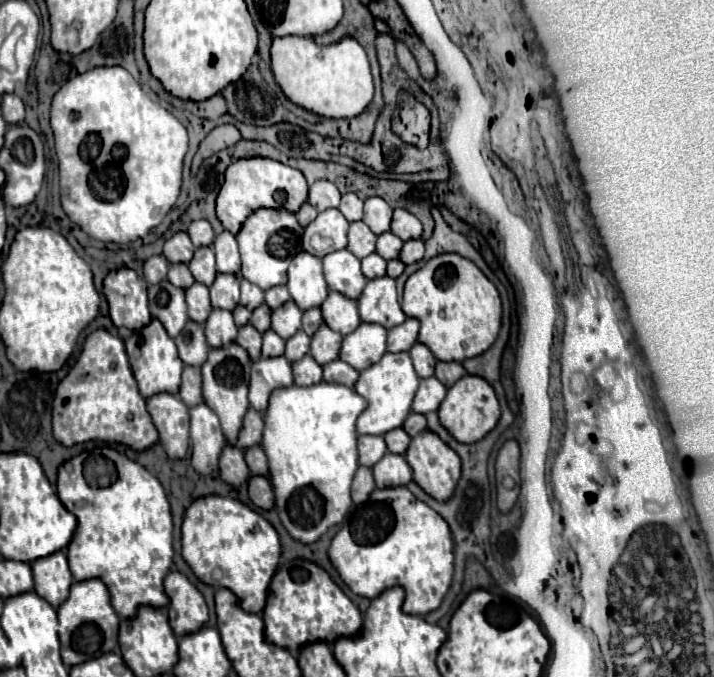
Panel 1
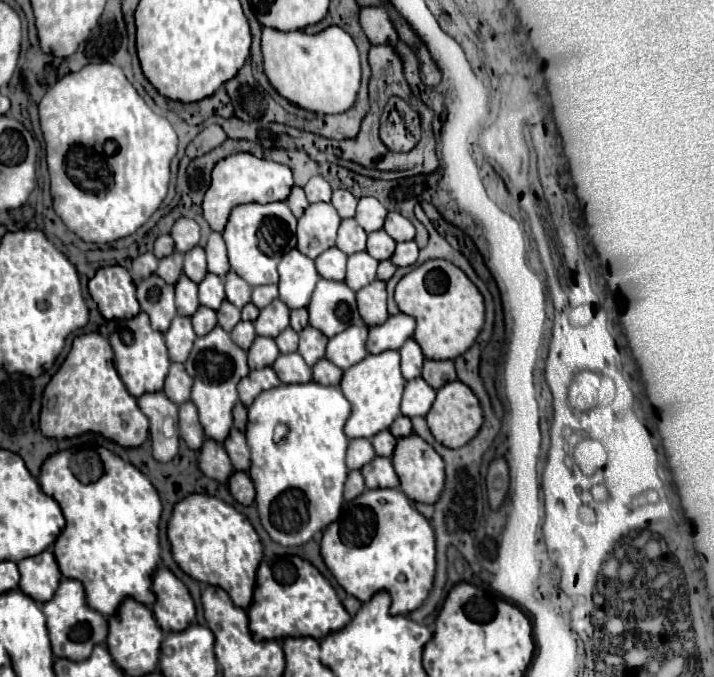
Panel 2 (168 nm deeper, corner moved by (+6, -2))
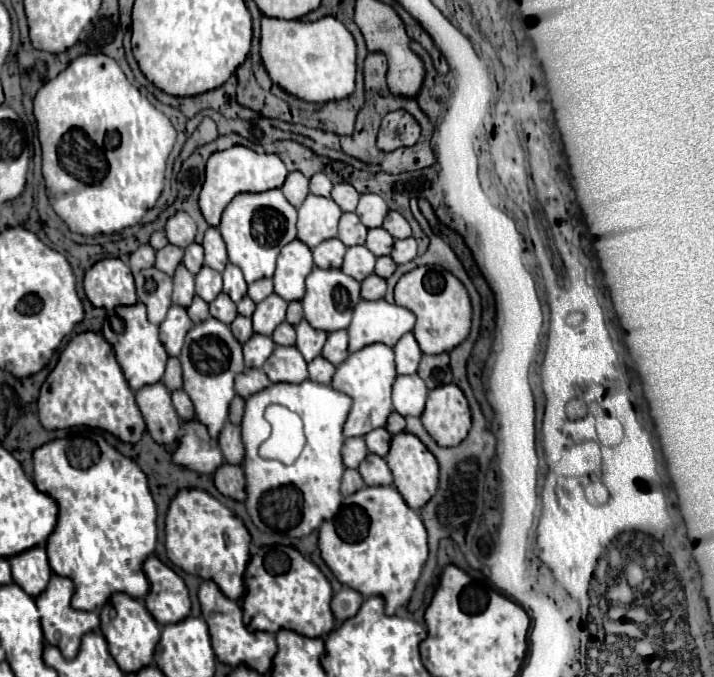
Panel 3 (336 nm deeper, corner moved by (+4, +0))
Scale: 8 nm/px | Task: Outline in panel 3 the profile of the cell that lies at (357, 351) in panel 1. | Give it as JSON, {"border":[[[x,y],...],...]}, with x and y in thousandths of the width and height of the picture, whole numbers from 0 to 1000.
{"border":[[[478,486],[478,489],[466,489],[461,498],[458,498],[458,507],[452,513],[452,527],[466,536],[466,539],[478,539],[486,527],[489,527],[489,498],[486,498],[486,489]]]}

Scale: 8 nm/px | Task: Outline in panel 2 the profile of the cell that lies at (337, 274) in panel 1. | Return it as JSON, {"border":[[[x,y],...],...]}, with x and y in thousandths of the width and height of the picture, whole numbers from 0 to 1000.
{"border":[[[461,365],[441,383],[441,394],[447,406],[466,415],[483,412],[483,388],[486,388],[486,377],[472,365]]]}

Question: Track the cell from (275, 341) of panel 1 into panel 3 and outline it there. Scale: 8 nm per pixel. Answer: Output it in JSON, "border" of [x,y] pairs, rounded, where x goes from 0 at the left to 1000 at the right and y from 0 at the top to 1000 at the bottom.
{"border":[[[357,492],[343,510],[340,510],[340,524],[343,524],[343,542],[368,542],[374,527],[380,527],[385,516],[385,507],[374,495]]]}

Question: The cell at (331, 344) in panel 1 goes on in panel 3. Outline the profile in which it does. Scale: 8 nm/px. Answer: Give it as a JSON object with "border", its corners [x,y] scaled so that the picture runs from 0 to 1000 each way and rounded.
{"border":[[[427,471],[416,480],[416,507],[413,510],[430,536],[436,536],[441,527],[450,524],[455,504],[458,504],[458,492],[438,486]]]}

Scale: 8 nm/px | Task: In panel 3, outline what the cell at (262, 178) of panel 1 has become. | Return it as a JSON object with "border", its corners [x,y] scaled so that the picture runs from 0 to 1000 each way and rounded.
{"border":[[[329,214],[315,223],[304,223],[293,232],[290,238],[290,256],[287,256],[287,270],[282,279],[279,291],[279,306],[284,321],[296,335],[304,335],[310,326],[310,315],[315,306],[324,300],[324,294],[335,285],[368,285],[377,279],[391,279],[396,267],[402,264],[402,247],[388,229],[374,229],[374,226],[357,226],[346,217]]]}

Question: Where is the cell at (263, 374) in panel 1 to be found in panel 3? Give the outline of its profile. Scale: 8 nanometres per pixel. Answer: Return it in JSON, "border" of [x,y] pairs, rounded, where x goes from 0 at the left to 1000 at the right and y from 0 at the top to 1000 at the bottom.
{"border":[[[343,545],[332,560],[329,560],[329,581],[340,589],[352,586],[360,578],[368,578],[371,572],[377,572],[380,563],[377,557],[368,551],[368,545]]]}

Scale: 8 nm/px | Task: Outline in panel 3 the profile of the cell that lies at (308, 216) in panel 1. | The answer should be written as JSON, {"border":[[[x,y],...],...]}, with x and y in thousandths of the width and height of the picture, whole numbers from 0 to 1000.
{"border":[[[419,253],[405,256],[405,261],[402,261],[399,273],[394,276],[394,282],[410,306],[419,306],[427,297],[427,291],[433,288],[433,264],[424,261]]]}

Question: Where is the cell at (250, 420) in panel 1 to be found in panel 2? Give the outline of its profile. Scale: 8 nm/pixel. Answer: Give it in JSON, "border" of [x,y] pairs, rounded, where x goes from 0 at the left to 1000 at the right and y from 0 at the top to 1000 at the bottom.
{"border":[[[335,592],[329,601],[326,601],[326,625],[335,637],[343,637],[343,628],[346,628],[346,601]]]}

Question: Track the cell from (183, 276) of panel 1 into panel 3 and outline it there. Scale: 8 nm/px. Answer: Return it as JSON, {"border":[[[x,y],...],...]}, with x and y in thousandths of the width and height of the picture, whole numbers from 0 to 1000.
{"border":[[[234,362],[223,368],[217,377],[217,394],[234,406],[242,406],[254,386],[256,386],[256,368],[248,362]]]}

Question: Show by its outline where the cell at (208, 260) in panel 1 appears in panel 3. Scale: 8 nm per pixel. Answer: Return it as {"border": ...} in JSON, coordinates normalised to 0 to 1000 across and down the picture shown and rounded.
{"border":[[[268,359],[268,362],[259,368],[256,391],[259,391],[270,406],[279,403],[279,397],[284,394],[284,365],[282,365],[279,359]]]}

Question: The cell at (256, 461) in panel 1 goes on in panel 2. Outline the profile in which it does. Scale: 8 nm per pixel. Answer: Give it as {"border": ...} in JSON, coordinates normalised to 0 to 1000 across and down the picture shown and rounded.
{"border":[[[332,631],[324,634],[321,645],[312,651],[312,660],[315,660],[329,696],[346,696],[349,693],[349,684],[352,684],[349,660],[343,654],[343,643]]]}

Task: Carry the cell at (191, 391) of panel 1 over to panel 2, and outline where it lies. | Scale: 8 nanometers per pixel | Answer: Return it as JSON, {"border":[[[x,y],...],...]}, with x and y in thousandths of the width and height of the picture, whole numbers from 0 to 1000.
{"border":[[[239,536],[237,551],[231,557],[231,572],[228,581],[248,598],[265,592],[265,581],[268,581],[268,569],[270,560],[265,560],[256,536]]]}

